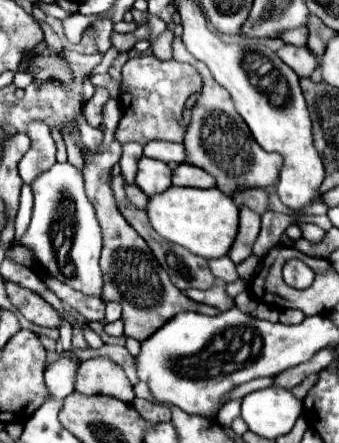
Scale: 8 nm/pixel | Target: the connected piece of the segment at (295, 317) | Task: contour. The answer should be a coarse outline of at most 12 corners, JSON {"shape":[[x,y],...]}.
{"shape":[[294,309],[280,311],[280,323],[302,323],[304,315]]}

